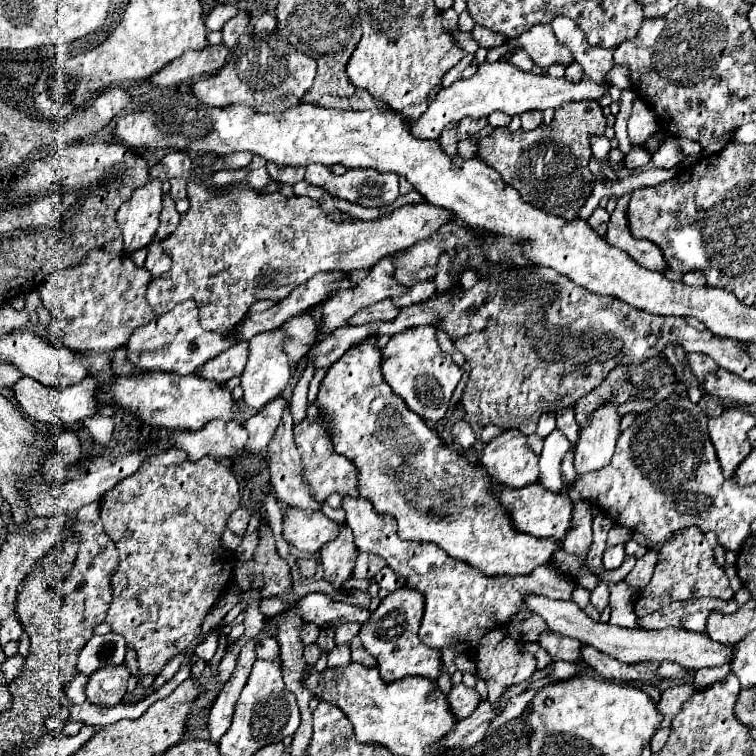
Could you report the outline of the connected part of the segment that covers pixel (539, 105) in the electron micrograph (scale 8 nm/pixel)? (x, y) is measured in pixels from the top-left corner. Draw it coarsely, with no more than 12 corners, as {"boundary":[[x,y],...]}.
{"boundary":[[481,64],[443,88],[411,134],[437,140],[449,122],[599,100],[609,84]]}

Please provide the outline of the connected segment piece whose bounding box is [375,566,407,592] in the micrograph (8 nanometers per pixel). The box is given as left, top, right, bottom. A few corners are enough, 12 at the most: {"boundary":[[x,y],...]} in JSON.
{"boundary":[[387,566],[375,576],[375,582],[393,592],[405,588],[397,578]]}

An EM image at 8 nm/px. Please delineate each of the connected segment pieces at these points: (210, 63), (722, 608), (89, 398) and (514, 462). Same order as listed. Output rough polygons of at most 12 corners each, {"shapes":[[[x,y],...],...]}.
{"shapes":[[[225,44],[187,52],[161,72],[155,86],[171,86],[217,72],[229,50]],[[695,598],[673,602],[637,618],[645,630],[705,632],[711,612],[733,614],[735,600]],[[23,376],[11,386],[21,410],[43,424],[81,424],[95,414],[87,376],[51,388]],[[515,428],[501,432],[477,464],[511,488],[539,480],[539,456]]]}

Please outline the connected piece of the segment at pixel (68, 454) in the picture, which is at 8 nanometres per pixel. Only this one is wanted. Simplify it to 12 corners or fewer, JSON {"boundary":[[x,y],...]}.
{"boundary":[[71,430],[57,434],[53,446],[63,450],[65,462],[81,456],[79,438]]}

